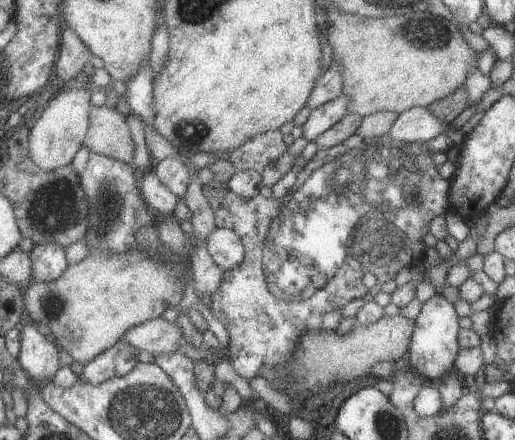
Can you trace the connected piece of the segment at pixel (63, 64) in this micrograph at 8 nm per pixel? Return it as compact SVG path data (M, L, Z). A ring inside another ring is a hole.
M74 29L62 31L60 54L56 61L56 75L64 82L75 79L79 73L97 66L97 58L91 48L75 33Z

